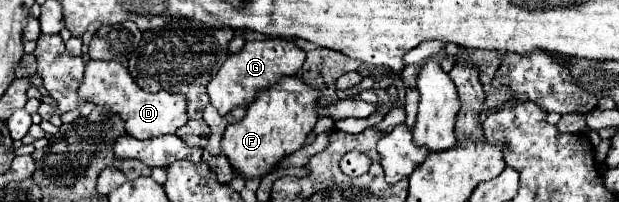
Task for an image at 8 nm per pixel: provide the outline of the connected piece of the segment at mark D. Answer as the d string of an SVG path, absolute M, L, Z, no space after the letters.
M88 61L84 81L78 89L80 101L104 105L110 113L118 113L126 123L126 133L136 139L152 139L166 133L176 133L186 123L186 97L170 91L148 93L140 89L130 77L128 69L114 61Z

